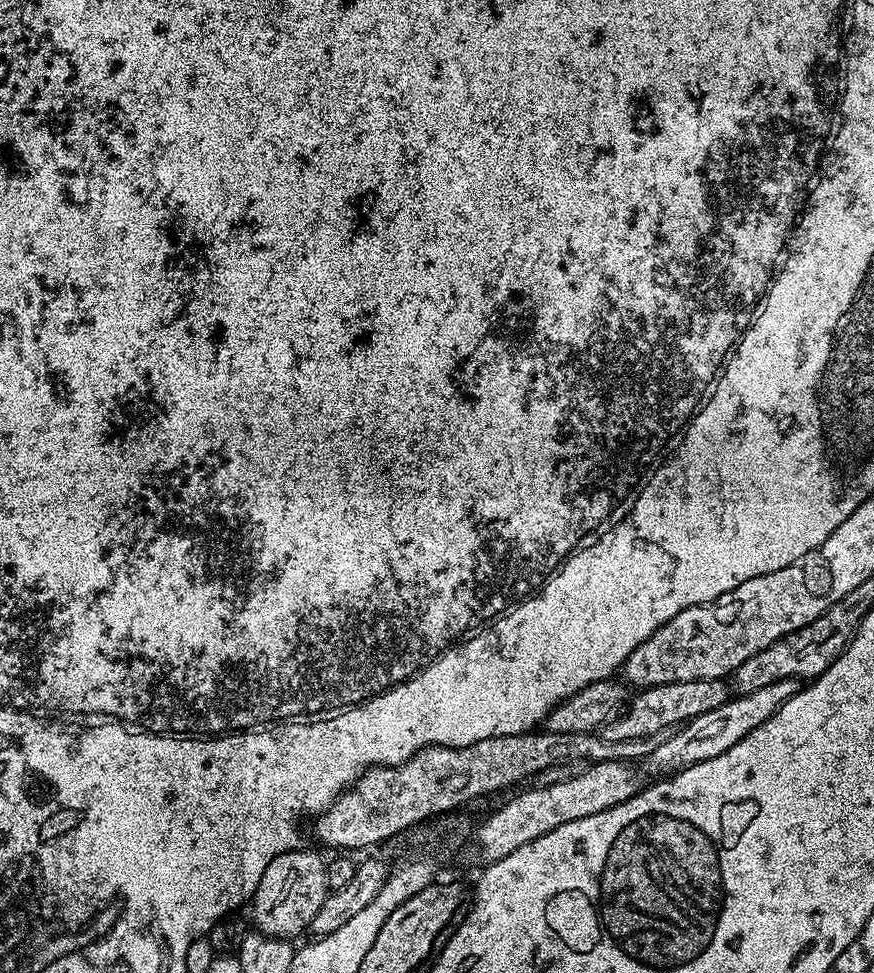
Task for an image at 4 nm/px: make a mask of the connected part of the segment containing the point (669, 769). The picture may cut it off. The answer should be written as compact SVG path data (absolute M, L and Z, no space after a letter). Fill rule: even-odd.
M779 680L770 686L762 686L762 690L733 695L722 706L677 727L673 731L676 732L673 736L665 735L660 745L646 758L649 770L656 773L654 774L656 776L664 776L675 773L687 765L706 762L710 758L726 754L730 746L746 738L750 730L762 726L762 722L766 722L766 718L774 715L796 691L798 691L796 680Z

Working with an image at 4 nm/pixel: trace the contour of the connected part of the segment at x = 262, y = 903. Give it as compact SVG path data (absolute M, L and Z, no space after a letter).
M297 850L274 858L274 862L266 866L266 874L262 874L262 882L258 882L250 901L255 931L261 936L287 941L291 941L292 936L299 932L307 933L311 929L314 914L318 914L329 891L325 857L320 857L316 852Z

